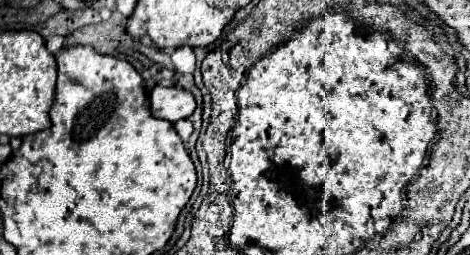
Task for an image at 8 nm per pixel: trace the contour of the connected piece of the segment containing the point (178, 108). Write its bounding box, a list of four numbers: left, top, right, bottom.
[150,86,196,122]

